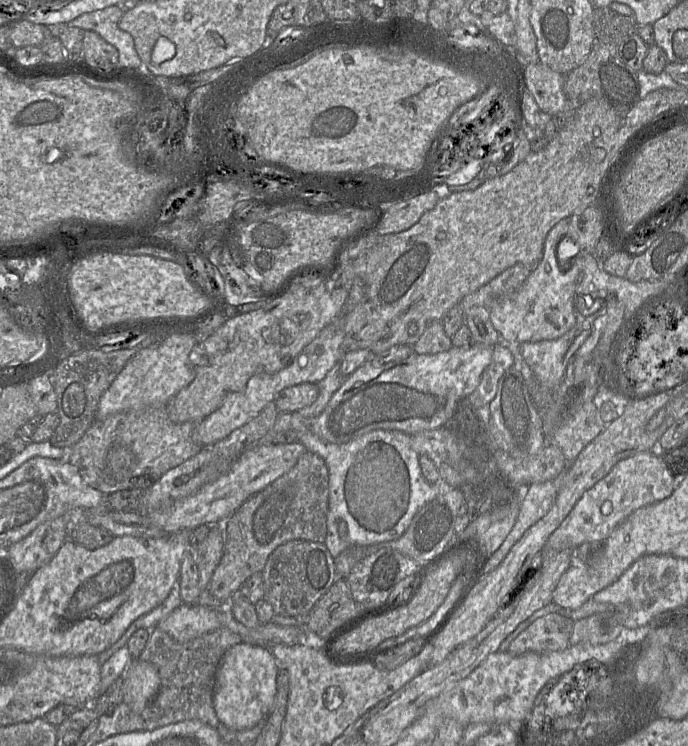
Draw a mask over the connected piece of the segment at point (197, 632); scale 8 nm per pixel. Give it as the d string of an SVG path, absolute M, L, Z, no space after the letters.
M182 603L157 624L157 628L178 642L190 641L221 627L219 611L199 603Z

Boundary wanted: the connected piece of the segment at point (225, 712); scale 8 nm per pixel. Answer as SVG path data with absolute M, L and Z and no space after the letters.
M241 642L222 656L213 695L216 715L225 726L243 730L265 721L272 711L277 694L278 662L269 647Z

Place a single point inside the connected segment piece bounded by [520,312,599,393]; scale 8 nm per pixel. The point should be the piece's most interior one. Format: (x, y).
(548, 359)

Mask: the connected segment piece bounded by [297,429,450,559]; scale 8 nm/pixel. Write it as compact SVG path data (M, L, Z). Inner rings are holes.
M373 430L342 444L327 442L313 433L297 434L298 442L303 444L307 451L319 455L329 470L329 511L324 543L334 559L352 545L369 546L398 539L405 533L417 511L446 487L450 487L441 477L434 483L426 481L419 465L419 455L411 448L411 437L401 431ZM340 521L347 523L346 537L338 533Z

